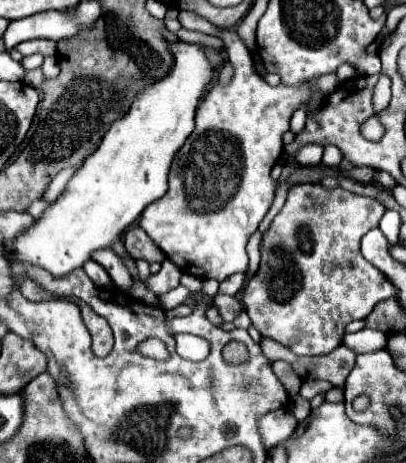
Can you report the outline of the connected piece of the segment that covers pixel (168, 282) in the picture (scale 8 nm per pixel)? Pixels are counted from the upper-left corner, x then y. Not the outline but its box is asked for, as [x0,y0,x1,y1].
[144,258,182,296]

